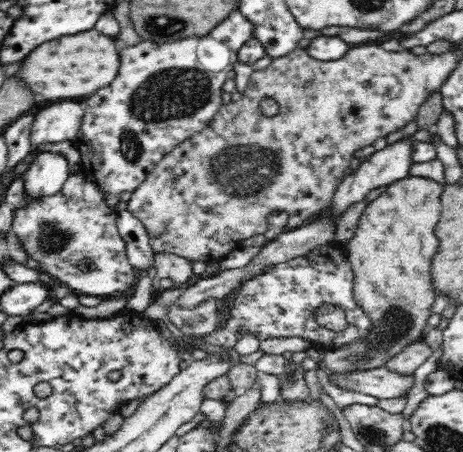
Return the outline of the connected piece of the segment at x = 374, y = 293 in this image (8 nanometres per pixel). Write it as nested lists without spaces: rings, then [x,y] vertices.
[[[409,175],[387,185],[377,198],[367,202],[352,238],[346,242],[344,253],[347,254],[347,259],[351,262],[351,268],[355,273],[353,296],[359,306],[363,307],[365,313],[373,319],[373,333],[363,338],[361,342],[326,351],[322,358],[326,370],[338,373],[350,370],[379,369],[384,366],[386,360],[399,354],[425,332],[430,307],[435,300],[435,294],[431,290],[429,266],[431,266],[431,258],[437,246],[437,238],[433,236],[433,230],[441,217],[443,190],[445,186],[439,184],[439,181]]]

